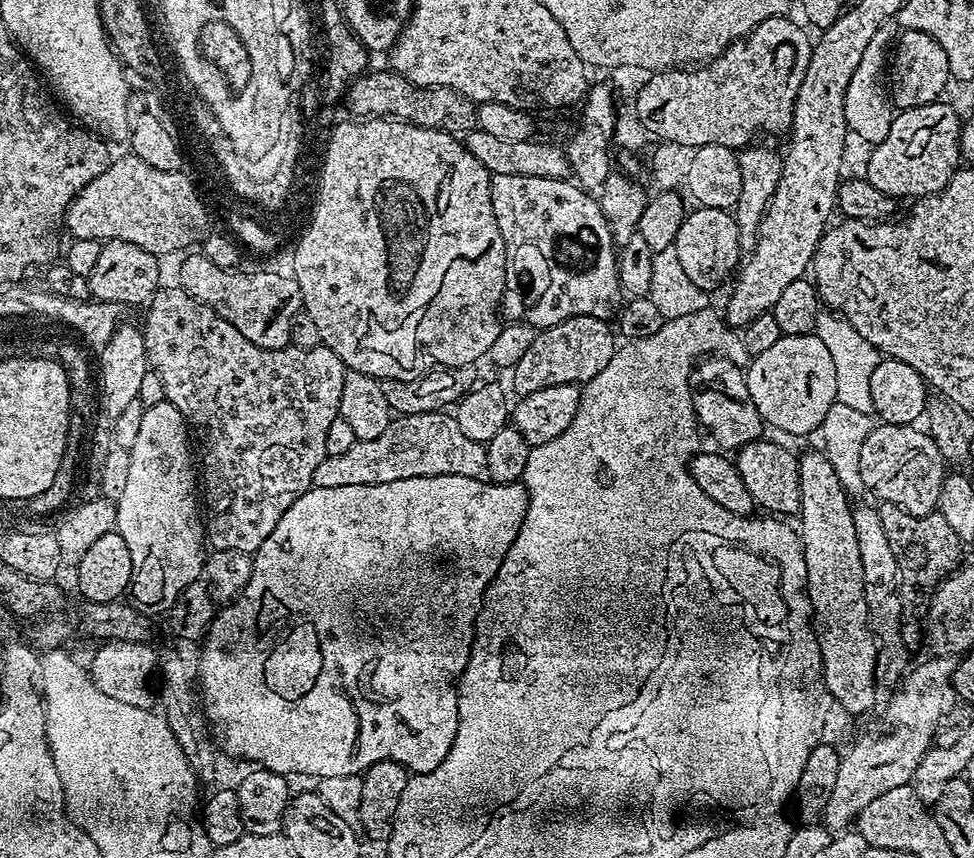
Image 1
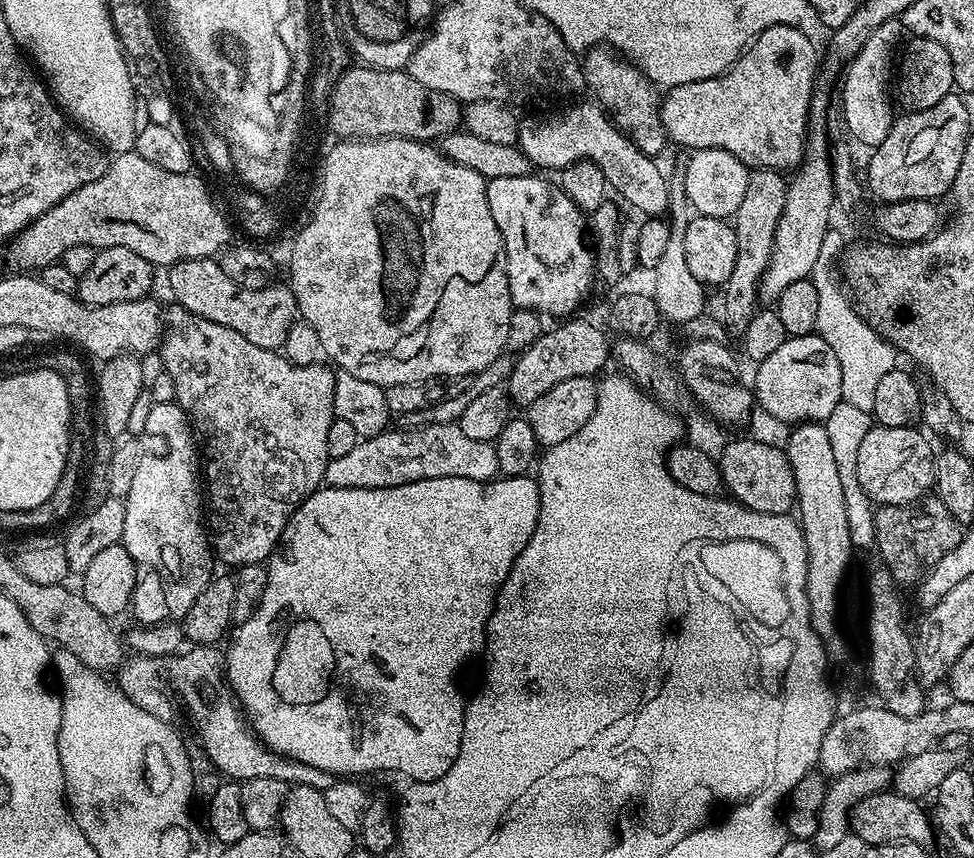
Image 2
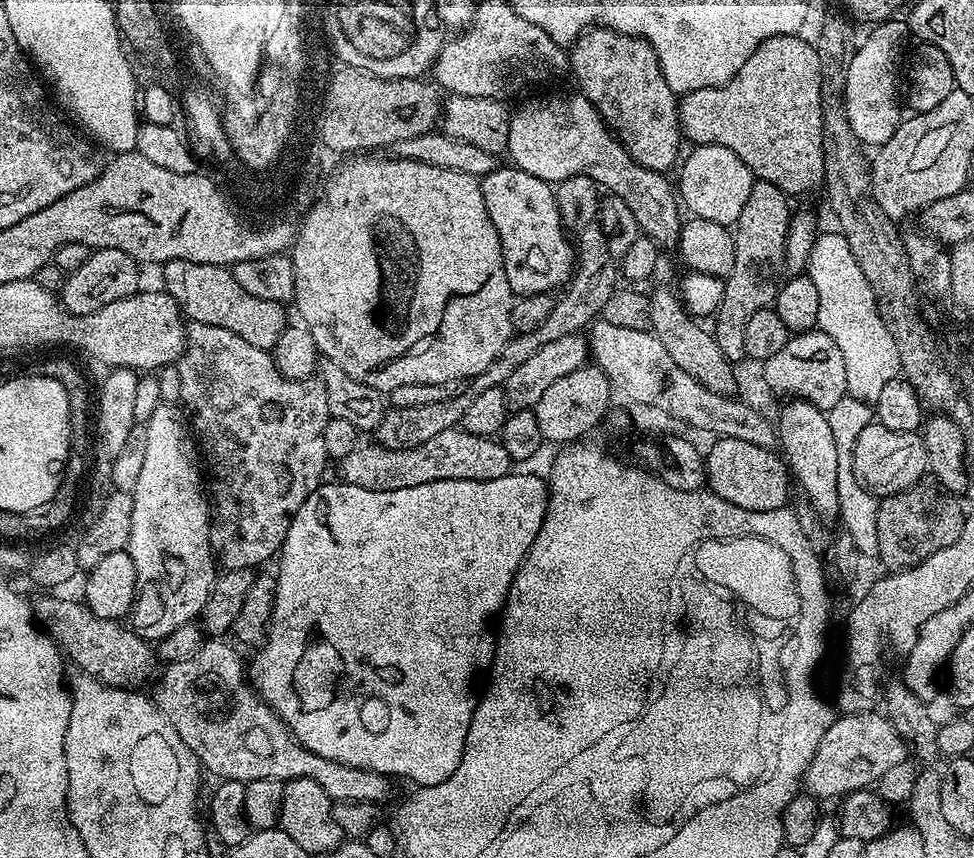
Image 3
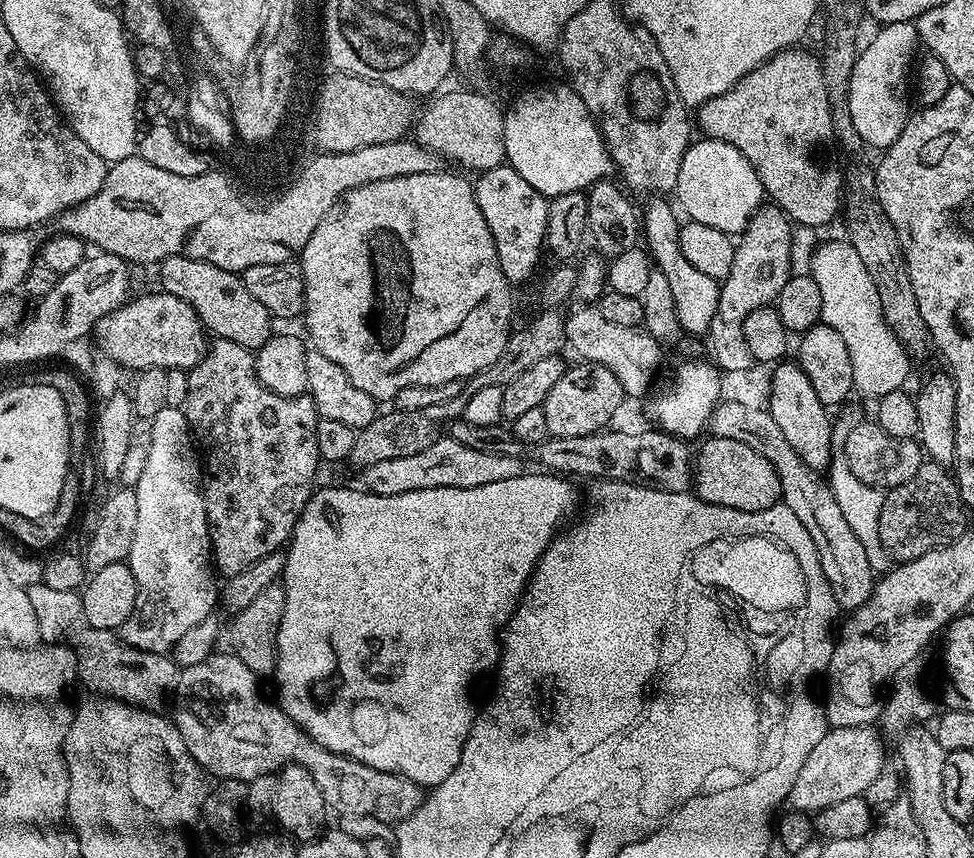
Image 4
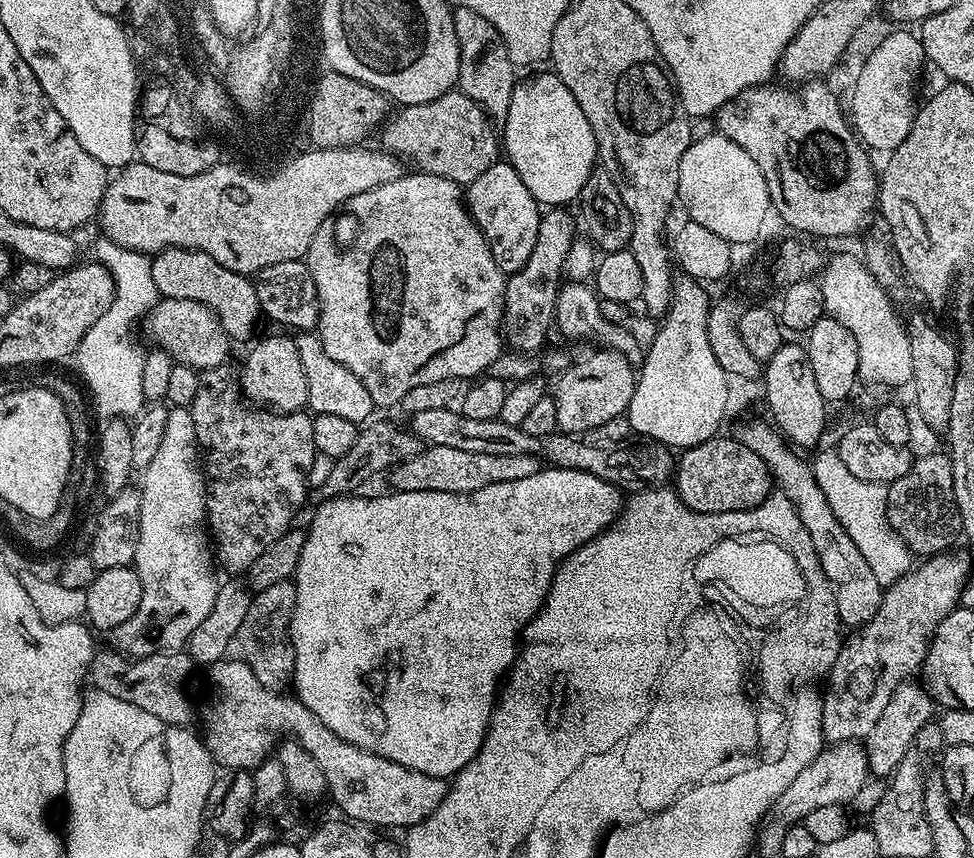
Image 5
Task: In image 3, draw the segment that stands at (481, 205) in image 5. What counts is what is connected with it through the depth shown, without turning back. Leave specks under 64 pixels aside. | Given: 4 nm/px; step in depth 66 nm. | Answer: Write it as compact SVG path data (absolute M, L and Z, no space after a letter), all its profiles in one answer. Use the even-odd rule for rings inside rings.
M497 166L493 172L486 174L480 180L480 189L482 198L486 202L486 210L490 214L490 222L494 222L496 238L502 246L502 258L506 266L506 278L510 282L510 290L517 297L533 297L543 292L555 293L563 289L571 280L578 252L573 241L568 241L570 236L559 216L553 185L515 166L507 167Z

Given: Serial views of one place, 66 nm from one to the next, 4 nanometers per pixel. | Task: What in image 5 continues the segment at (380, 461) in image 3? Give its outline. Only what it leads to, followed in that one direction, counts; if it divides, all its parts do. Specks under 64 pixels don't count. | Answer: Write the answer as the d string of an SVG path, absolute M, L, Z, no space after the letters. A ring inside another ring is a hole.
M428 446L416 456L411 456L402 464L397 464L391 473L395 491L417 492L473 492L498 482L518 482L518 478L530 478L530 474L540 471L541 461L535 456L526 454L470 454L467 450L454 450L450 446Z

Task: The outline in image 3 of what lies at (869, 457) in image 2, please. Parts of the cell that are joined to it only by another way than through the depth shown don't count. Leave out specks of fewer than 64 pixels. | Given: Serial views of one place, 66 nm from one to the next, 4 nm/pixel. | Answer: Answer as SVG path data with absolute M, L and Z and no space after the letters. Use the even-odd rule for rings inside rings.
M878 422L870 423L858 435L853 450L853 470L862 487L877 498L893 496L921 483L928 472L928 455L920 432L886 430Z

